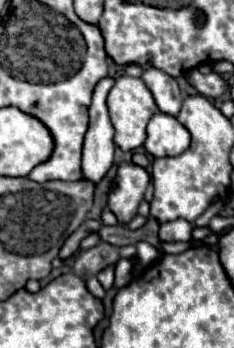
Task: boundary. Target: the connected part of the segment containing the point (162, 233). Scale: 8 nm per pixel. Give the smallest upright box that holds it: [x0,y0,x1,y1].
[159,218,193,242]

